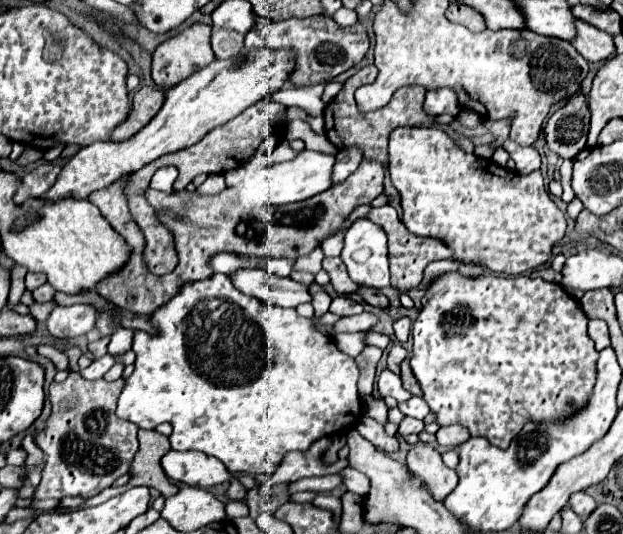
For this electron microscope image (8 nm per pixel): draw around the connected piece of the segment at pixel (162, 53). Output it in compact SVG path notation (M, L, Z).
M192 24L190 28L168 38L166 42L162 42L152 54L152 78L154 78L154 82L162 84L162 86L174 86L178 82L182 82L184 78L188 78L194 70L208 66L214 60L210 36L212 36L212 26Z

